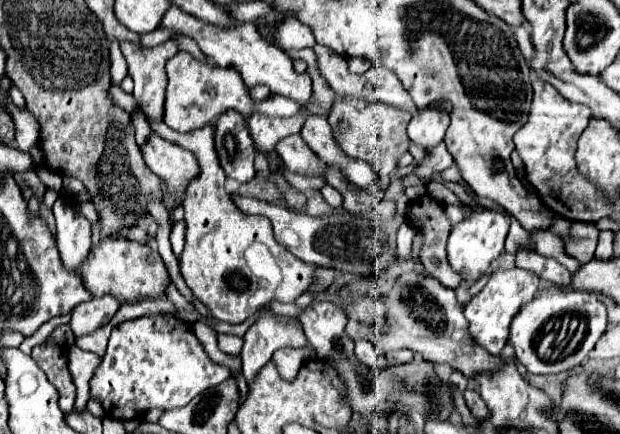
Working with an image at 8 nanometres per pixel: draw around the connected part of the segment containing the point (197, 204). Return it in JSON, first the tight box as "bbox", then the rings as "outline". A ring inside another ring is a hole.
{"bbox":[146,115,316,323],"outline":[[[148,115],[146,121],[158,137],[192,151],[202,169],[198,181],[190,183],[184,197],[186,245],[180,257],[180,273],[192,295],[200,299],[216,319],[242,323],[254,313],[254,309],[248,307],[248,297],[260,287],[266,287],[266,280],[280,282],[276,285],[276,299],[282,303],[292,303],[296,297],[310,291],[316,279],[314,267],[298,261],[280,243],[276,243],[272,225],[266,217],[246,217],[234,209],[234,203],[224,189],[226,177],[218,165],[212,125],[196,129],[194,133],[174,133],[164,123],[152,121]]]}

